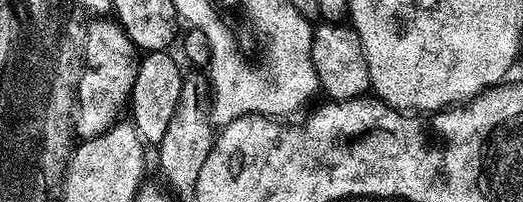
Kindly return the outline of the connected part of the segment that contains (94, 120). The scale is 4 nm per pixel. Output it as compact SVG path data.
M114 19L110 23L96 23L92 27L92 35L89 35L89 62L91 67L86 72L85 79L81 80L82 108L80 118L82 131L87 131L90 136L98 136L118 123L120 116L117 115L124 108L126 111L127 105L130 103L139 63L139 52L138 49L134 48L131 38Z

